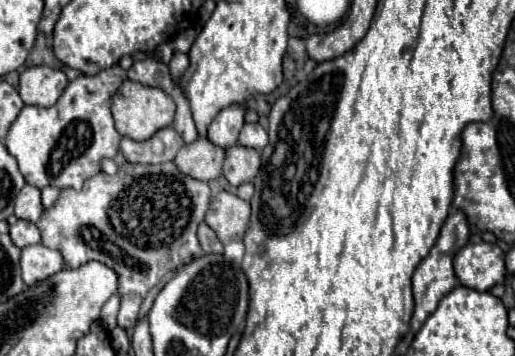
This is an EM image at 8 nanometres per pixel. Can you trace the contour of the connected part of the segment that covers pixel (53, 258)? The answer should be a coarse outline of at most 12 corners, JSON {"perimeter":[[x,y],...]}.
{"perimeter":[[41,243],[23,247],[21,269],[27,285],[63,269],[59,251]]}

